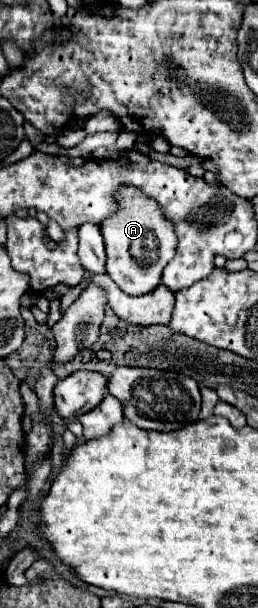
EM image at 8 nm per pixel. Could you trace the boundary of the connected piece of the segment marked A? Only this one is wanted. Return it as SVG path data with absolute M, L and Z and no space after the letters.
M124 189L124 193L120 193L120 205L120 213L116 213L112 221L100 225L108 255L106 273L126 295L146 295L160 285L162 271L174 257L178 243L176 233L172 223L160 213L160 207L150 197L144 197L144 193Z

